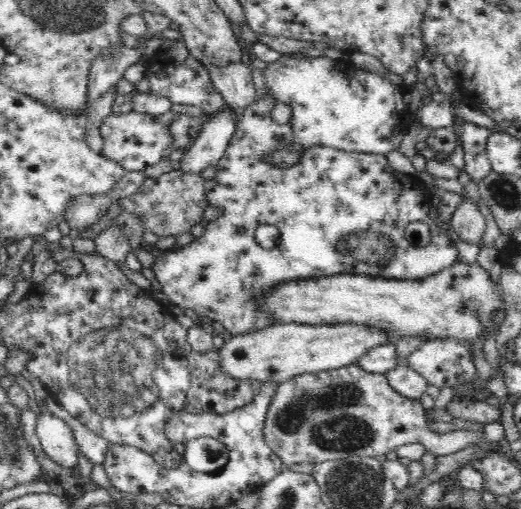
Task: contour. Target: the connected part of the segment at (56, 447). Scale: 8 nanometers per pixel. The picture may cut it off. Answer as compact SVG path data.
M48 409L38 415L36 432L44 451L57 464L71 469L79 465L79 445L68 422L59 419Z

